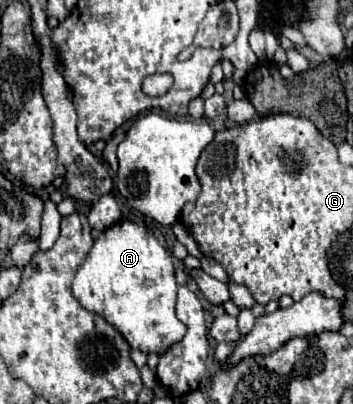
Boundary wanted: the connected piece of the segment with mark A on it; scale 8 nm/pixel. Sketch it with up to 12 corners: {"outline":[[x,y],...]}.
{"outline":[[144,226],[106,228],[74,298],[144,354],[186,326],[172,254]]}

